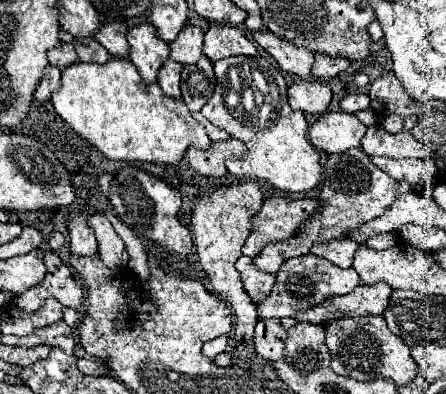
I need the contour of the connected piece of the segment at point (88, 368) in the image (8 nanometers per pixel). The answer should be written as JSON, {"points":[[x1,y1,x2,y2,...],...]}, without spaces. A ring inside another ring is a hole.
{"points":[[78,359,78,369,84,375,108,375,108,367,102,361,92,361,92,359]]}

